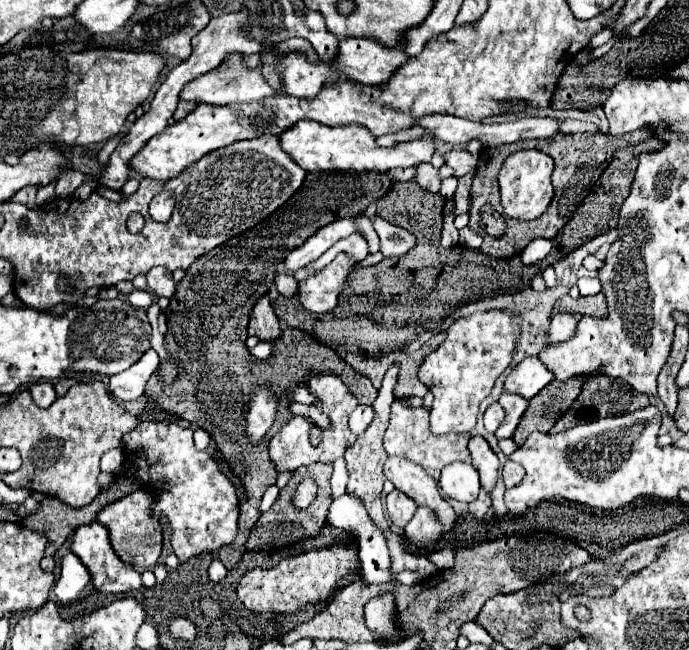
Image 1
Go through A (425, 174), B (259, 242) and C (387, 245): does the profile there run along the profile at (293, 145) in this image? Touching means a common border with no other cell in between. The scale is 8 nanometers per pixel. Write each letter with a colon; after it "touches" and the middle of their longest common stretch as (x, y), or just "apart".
A: touches (422, 162)
B: touches (348, 170)
C: apart

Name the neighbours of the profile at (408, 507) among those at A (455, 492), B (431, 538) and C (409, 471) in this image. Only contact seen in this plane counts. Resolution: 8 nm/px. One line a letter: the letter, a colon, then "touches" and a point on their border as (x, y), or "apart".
A: apart
B: touches (411, 519)
C: touches (407, 495)

